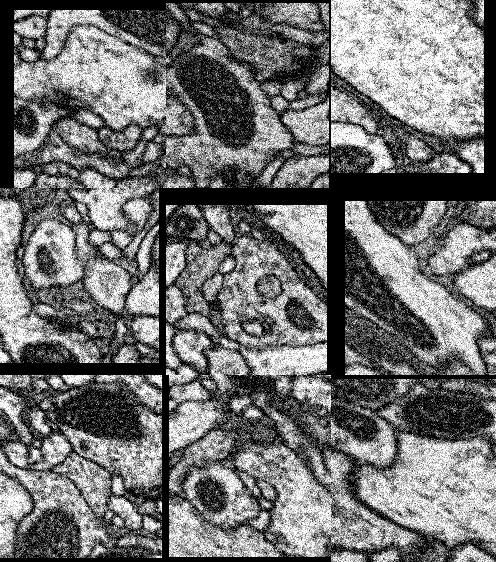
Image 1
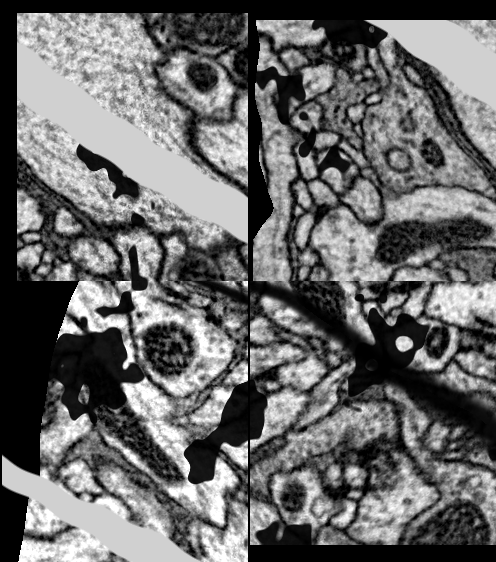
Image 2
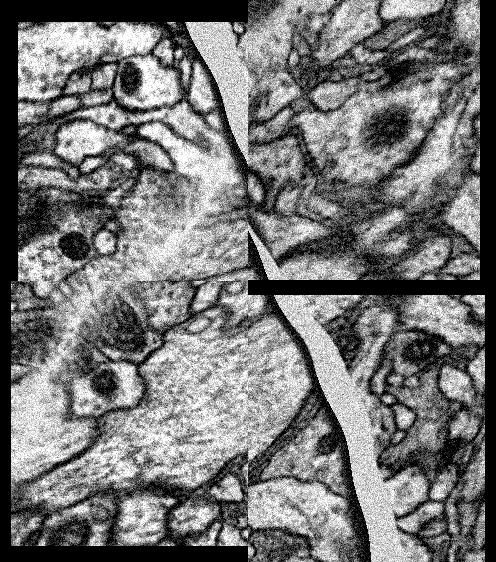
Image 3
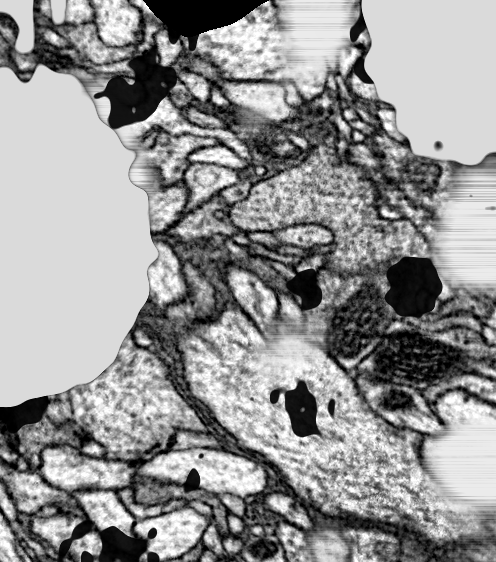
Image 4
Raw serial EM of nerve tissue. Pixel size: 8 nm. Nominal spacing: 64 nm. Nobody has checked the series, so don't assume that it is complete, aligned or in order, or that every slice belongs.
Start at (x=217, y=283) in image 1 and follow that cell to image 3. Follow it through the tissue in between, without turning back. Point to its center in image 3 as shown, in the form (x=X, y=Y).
(x=404, y=419)

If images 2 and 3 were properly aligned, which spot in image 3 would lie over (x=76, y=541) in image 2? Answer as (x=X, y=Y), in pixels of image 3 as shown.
(x=454, y=311)

